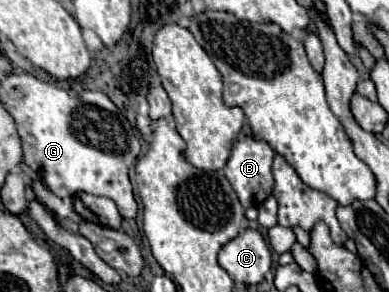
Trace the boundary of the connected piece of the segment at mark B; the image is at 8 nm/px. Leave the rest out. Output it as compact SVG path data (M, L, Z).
M239 136L233 142L231 156L223 170L225 170L225 176L229 178L233 190L237 192L243 208L259 206L271 194L271 190L273 190L273 172L271 172L273 156L275 156L273 148L265 140L257 140L255 136Z

